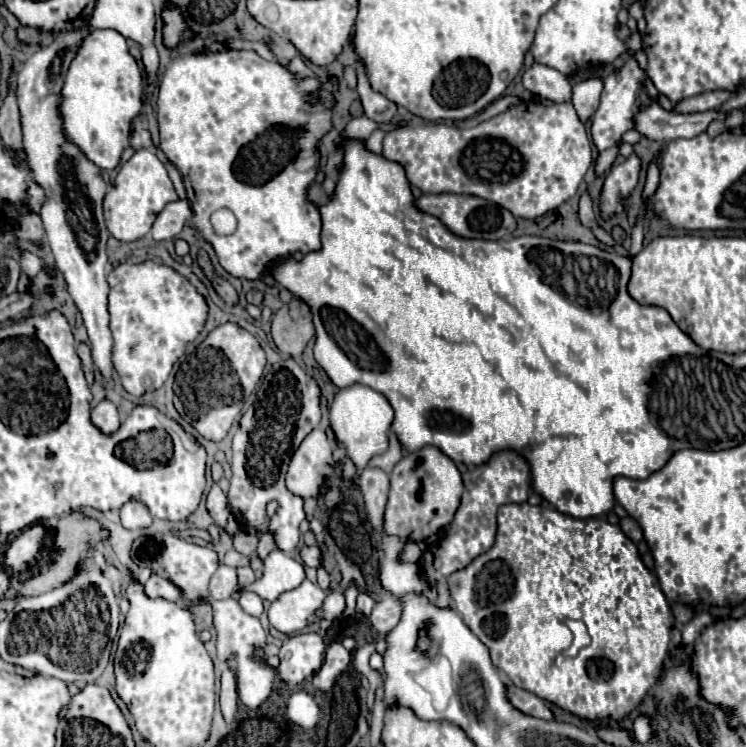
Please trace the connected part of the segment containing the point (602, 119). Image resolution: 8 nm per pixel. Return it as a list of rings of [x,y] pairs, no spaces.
[[[629,58],[621,70],[617,70],[605,78],[603,92],[601,92],[601,104],[591,122],[591,140],[599,150],[617,146],[621,142],[621,136],[627,130],[635,128],[633,108],[635,108],[635,100],[637,100],[637,90],[643,90],[643,80],[645,80],[645,72],[637,66],[635,58]]]

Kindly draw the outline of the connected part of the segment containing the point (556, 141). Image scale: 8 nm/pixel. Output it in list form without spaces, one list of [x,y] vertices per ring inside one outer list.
[[[535,100],[521,102],[473,128],[455,128],[449,124],[407,124],[385,136],[383,156],[401,162],[409,182],[425,194],[473,194],[507,208],[515,218],[539,218],[569,200],[577,192],[585,172],[593,162],[585,126],[577,118],[573,104],[541,104]]]

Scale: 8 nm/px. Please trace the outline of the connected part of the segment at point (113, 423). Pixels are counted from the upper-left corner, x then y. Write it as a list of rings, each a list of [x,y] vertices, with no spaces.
[[[109,398],[101,400],[101,402],[91,410],[91,422],[93,422],[99,430],[103,430],[105,434],[115,432],[115,430],[119,428],[119,424],[121,424],[121,416],[119,416],[117,404],[115,404],[113,400],[109,400]]]

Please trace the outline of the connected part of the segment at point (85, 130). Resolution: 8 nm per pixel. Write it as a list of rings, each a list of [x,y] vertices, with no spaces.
[[[91,30],[69,66],[61,96],[61,116],[69,140],[75,142],[99,168],[113,170],[119,164],[121,152],[129,146],[131,122],[143,110],[143,78],[135,58],[127,50],[125,38],[115,30]]]

